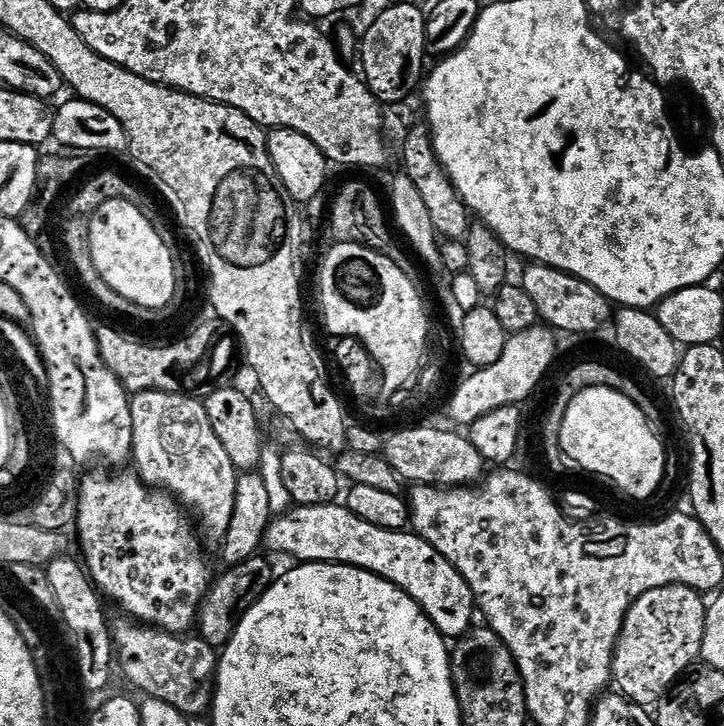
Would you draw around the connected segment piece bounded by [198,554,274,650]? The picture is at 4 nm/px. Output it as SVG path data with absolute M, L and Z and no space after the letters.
M257 554L249 560L240 562L232 567L225 567L221 576L220 573L213 579L212 587L204 596L204 601L200 604L200 614L198 617L198 635L201 640L205 640L211 648L222 650L234 638L234 630L238 630L238 622L266 594L266 590L271 586L274 579L272 564L268 560L263 560L263 555Z

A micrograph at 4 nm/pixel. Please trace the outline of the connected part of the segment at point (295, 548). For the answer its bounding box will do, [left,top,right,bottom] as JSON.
[263,502,474,638]

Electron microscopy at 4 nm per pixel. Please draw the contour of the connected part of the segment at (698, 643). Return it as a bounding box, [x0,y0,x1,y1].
[612,584,707,706]

